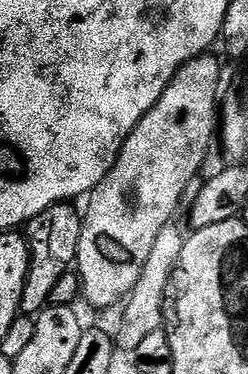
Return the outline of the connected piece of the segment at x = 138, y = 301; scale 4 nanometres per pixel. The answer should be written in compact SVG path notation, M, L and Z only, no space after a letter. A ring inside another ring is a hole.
M176 220L168 222L162 228L162 232L158 232L158 236L154 239L154 248L134 284L131 294L123 303L124 315L120 318L120 331L115 331L114 342L119 349L121 346L124 352L131 352L134 348L138 348L138 343L146 336L150 336L150 332L163 327L166 288L170 284L172 269L176 266L186 237L185 227L183 225L180 227L178 223L179 221Z

